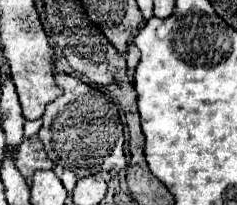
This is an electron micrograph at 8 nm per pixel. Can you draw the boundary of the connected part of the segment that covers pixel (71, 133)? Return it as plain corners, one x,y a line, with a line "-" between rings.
55,74
55,82
63,88
63,94
47,106
39,130
47,156
55,164
71,170
77,178
99,174
103,170
123,170
127,166
123,152
123,126
111,98
71,74

